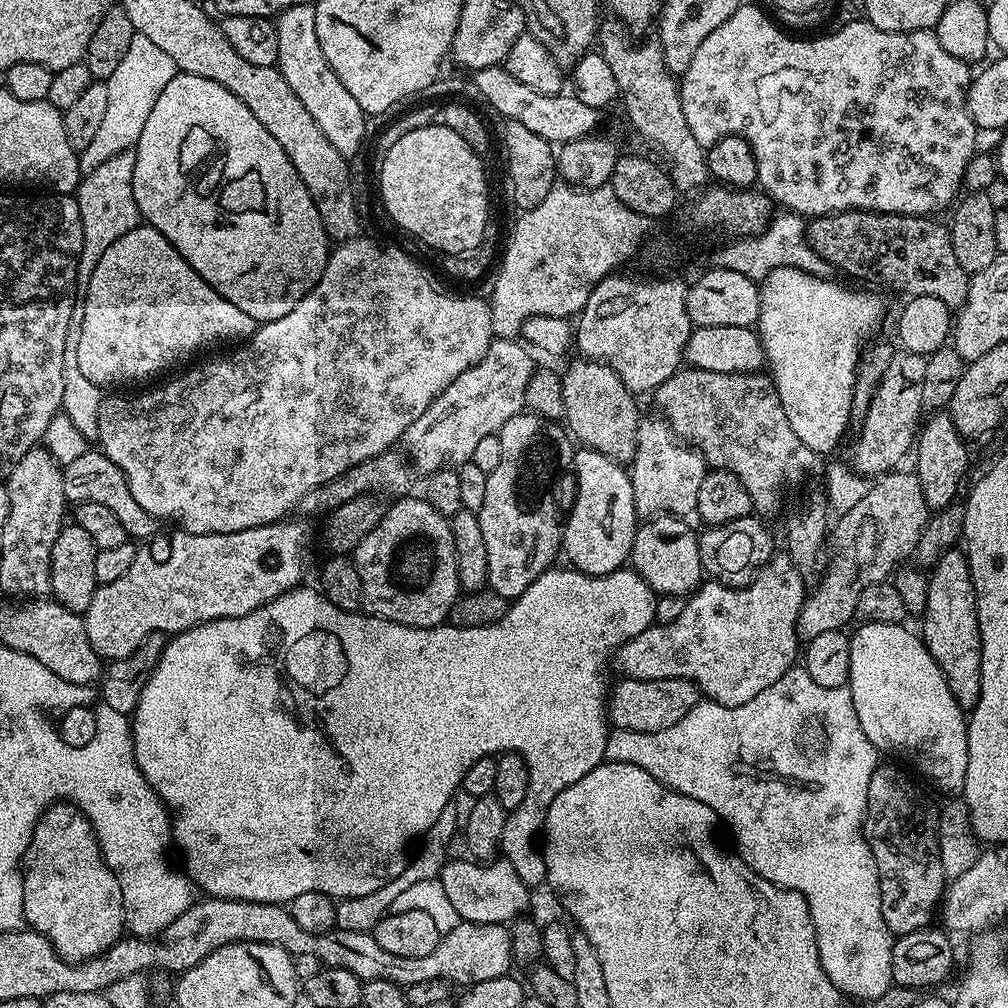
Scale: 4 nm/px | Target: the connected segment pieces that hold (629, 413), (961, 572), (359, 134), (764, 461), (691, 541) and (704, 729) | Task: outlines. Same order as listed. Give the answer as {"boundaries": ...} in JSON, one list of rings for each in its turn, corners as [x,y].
{"boundaries":[[[[576,358],[568,369],[563,369],[560,381],[564,399],[563,423],[571,439],[577,445],[606,454],[606,458],[615,464],[631,465],[642,413],[636,409],[637,397],[624,385],[622,378],[618,378],[609,364],[603,364],[601,360]]],[[[963,551],[943,552],[938,563],[931,565],[928,576],[926,610],[922,617],[922,623],[924,623],[924,632],[922,631],[924,645],[930,650],[934,662],[938,662],[938,666],[946,678],[946,686],[950,686],[950,694],[954,694],[960,708],[971,710],[978,702],[982,690],[982,642],[976,613],[976,591],[970,574],[968,558]]],[[[311,3],[294,6],[275,17],[278,30],[278,58],[276,63],[290,90],[298,94],[302,106],[310,113],[310,118],[318,122],[318,130],[330,138],[330,143],[338,154],[346,158],[352,155],[364,144],[364,135],[368,132],[369,117],[358,106],[358,98],[352,97],[350,90],[342,86],[342,78],[334,74],[330,62],[326,62],[326,54],[322,54],[322,46],[318,42],[316,29],[316,10]]],[[[684,366],[656,388],[654,399],[660,407],[659,415],[667,420],[683,443],[702,453],[709,469],[732,472],[738,482],[746,486],[746,494],[750,494],[752,507],[761,517],[769,518],[768,516],[774,515],[784,504],[784,491],[791,484],[798,483],[804,472],[812,472],[820,464],[821,457],[810,450],[810,446],[802,446],[798,434],[794,434],[790,418],[786,418],[786,410],[782,410],[782,398],[778,398],[778,390],[771,375],[763,371],[714,374],[714,370]]],[[[661,514],[645,519],[637,527],[630,564],[660,596],[684,598],[695,592],[702,583],[700,537],[697,529],[692,529],[688,522],[678,516]]],[[[794,666],[774,686],[766,686],[758,698],[750,698],[750,702],[742,702],[742,706],[722,706],[715,700],[701,699],[700,703],[674,726],[666,726],[666,730],[657,732],[639,732],[638,730],[622,730],[617,728],[609,731],[606,742],[605,761],[630,762],[634,766],[642,766],[646,774],[654,774],[658,782],[665,784],[670,790],[678,794],[686,794],[686,798],[698,798],[698,802],[706,802],[710,810],[716,812],[717,817],[732,831],[732,840],[736,855],[741,856],[747,864],[762,878],[771,884],[779,884],[781,888],[789,888],[802,894],[808,903],[808,909],[814,922],[816,941],[818,942],[818,958],[822,962],[822,970],[834,982],[841,993],[857,996],[860,1000],[873,1002],[880,995],[886,994],[892,983],[892,942],[893,934],[886,926],[886,918],[882,918],[882,894],[880,893],[880,879],[878,866],[874,854],[864,839],[864,812],[868,808],[868,791],[870,778],[878,766],[878,750],[866,738],[862,730],[862,722],[858,722],[858,714],[854,710],[854,698],[850,690],[845,687],[827,689],[818,686],[804,666]]]]}

